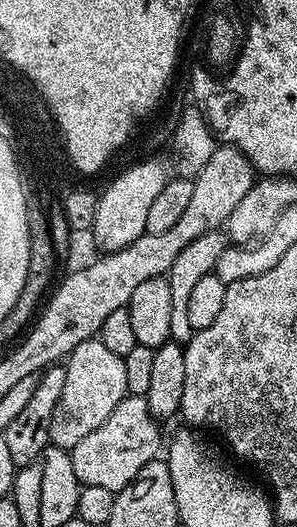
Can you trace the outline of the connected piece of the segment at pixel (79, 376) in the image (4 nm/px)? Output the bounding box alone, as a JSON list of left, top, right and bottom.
[49,338,127,450]

